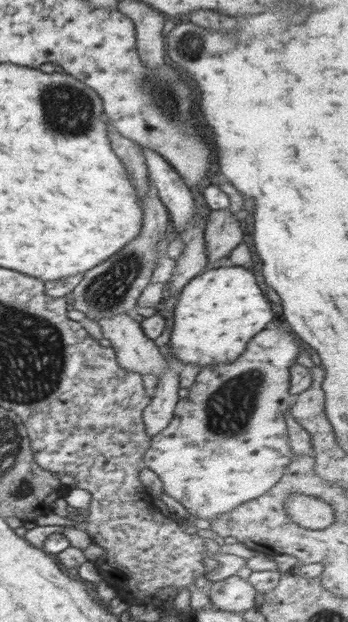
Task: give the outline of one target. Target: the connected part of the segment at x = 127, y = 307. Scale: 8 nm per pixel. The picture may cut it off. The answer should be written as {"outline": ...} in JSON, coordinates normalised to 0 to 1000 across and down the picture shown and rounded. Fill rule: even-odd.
{"outline":[[[425,289],[425,294],[431,296],[428,307],[422,307],[422,314],[411,317],[408,325],[414,349],[402,375],[382,386],[374,386],[348,405],[325,407],[313,413],[313,418],[302,418],[302,421],[290,421],[284,428],[273,428],[273,431],[267,431],[267,441],[261,441],[261,434],[256,434],[250,441],[239,441],[233,453],[216,460],[198,476],[198,494],[239,502],[239,505],[247,505],[250,513],[276,514],[282,518],[282,514],[299,508],[379,503],[391,498],[397,479],[411,469],[411,465],[428,458],[428,450],[434,444],[440,444],[440,434],[445,434],[454,418],[454,389],[471,383],[477,367],[491,360],[491,355],[486,354],[486,341],[477,331],[463,326],[457,310],[451,310],[451,305],[437,297],[437,291]]]}

